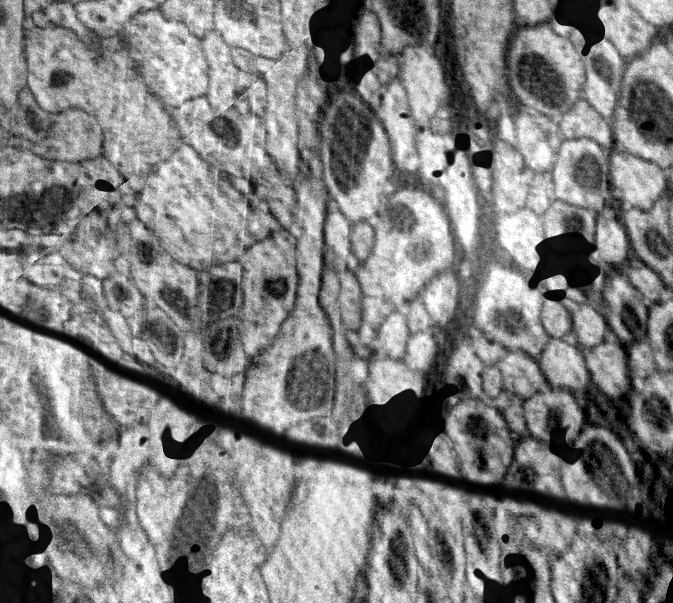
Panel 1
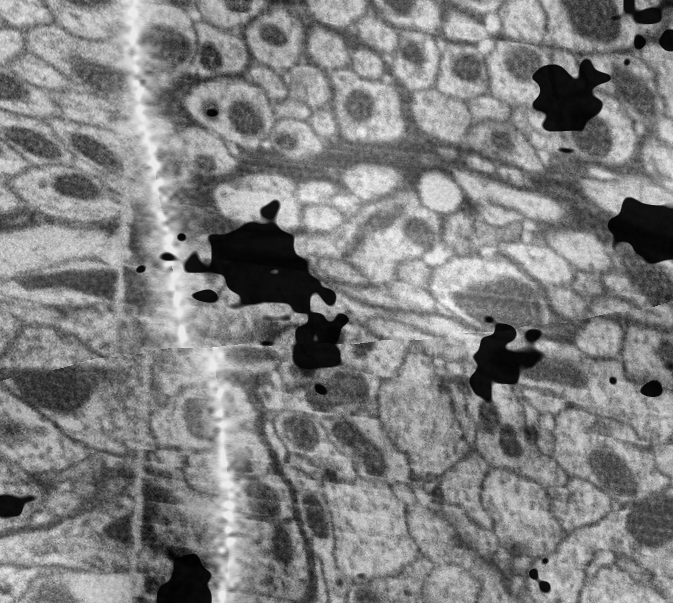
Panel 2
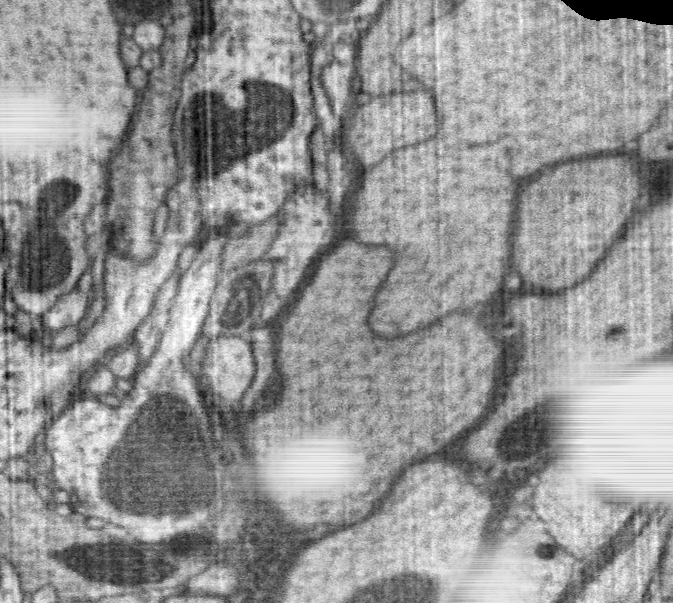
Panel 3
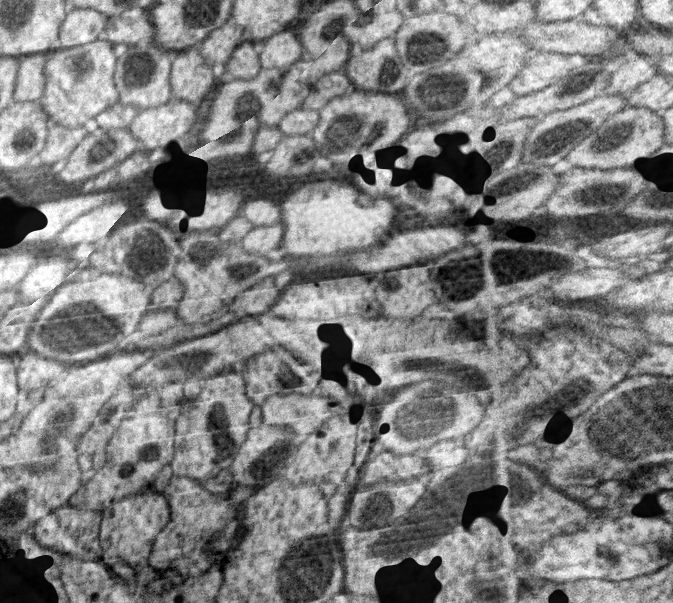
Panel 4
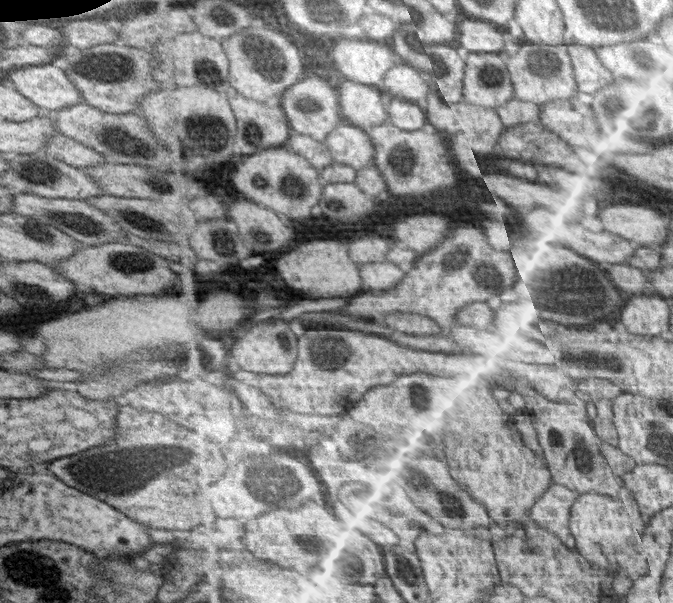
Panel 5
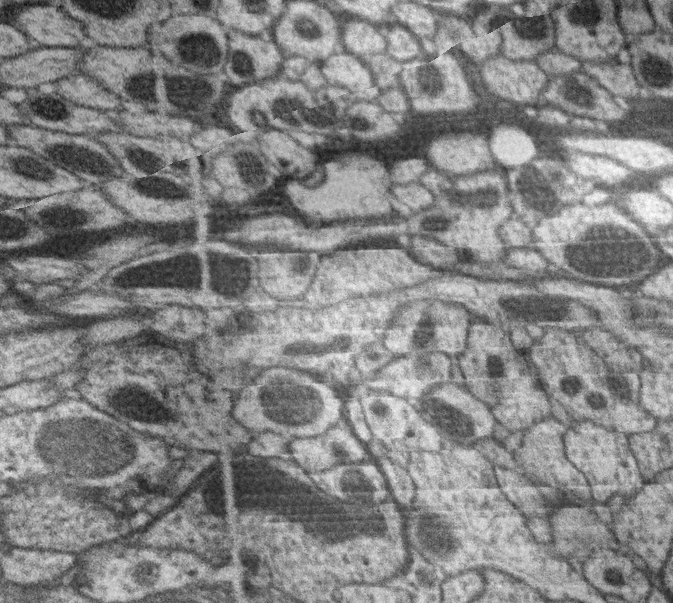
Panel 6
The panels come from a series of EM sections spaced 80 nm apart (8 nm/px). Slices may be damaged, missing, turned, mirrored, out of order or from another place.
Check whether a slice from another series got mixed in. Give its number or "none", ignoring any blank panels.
3

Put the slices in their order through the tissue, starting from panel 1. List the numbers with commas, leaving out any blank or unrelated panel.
1, 5, 2, 6, 4

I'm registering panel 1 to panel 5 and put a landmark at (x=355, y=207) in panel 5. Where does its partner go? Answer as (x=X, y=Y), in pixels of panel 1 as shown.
(x=460, y=357)

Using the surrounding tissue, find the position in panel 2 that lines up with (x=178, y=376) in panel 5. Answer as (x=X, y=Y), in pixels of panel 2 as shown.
(x=102, y=304)

